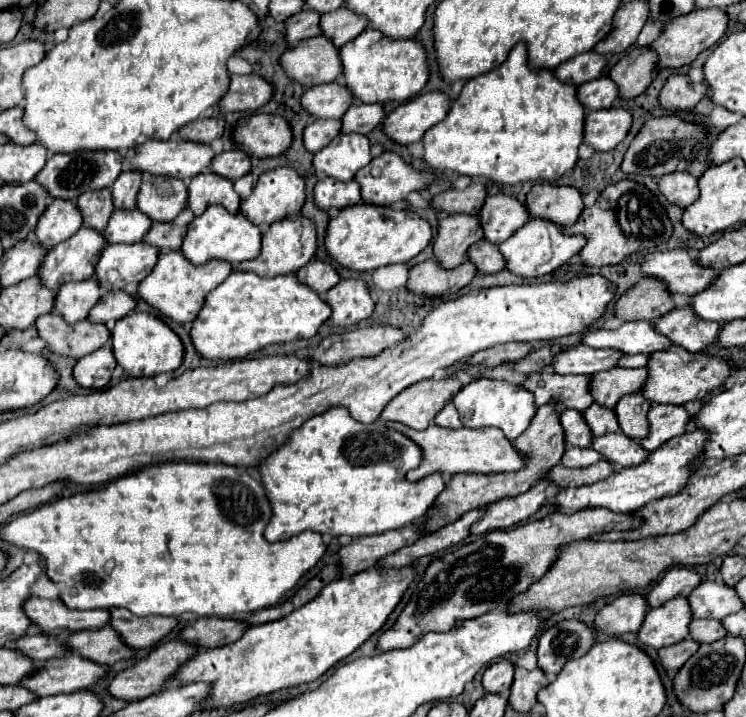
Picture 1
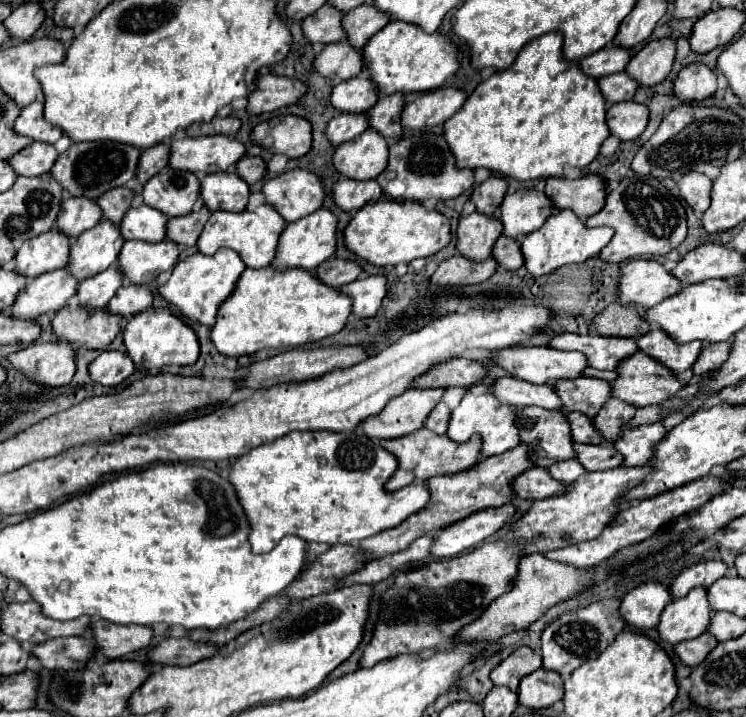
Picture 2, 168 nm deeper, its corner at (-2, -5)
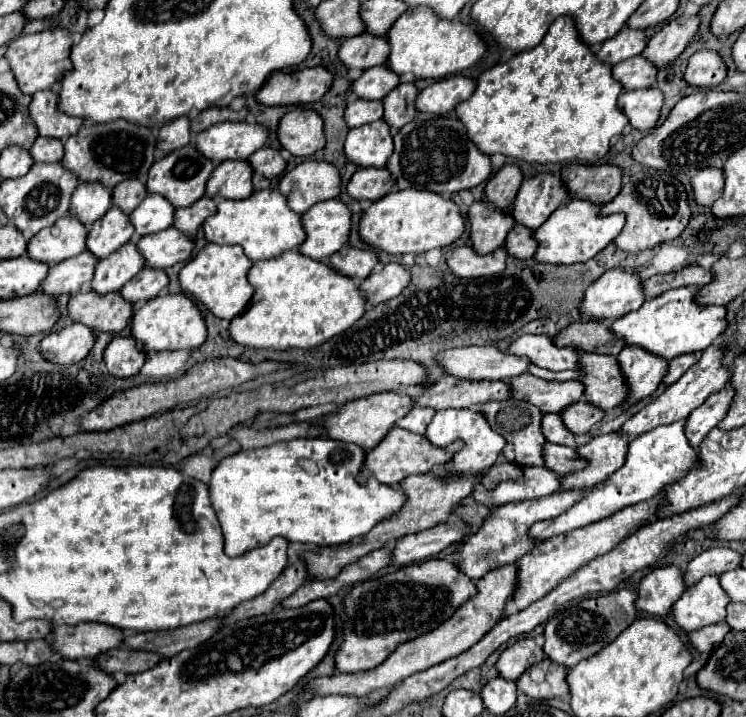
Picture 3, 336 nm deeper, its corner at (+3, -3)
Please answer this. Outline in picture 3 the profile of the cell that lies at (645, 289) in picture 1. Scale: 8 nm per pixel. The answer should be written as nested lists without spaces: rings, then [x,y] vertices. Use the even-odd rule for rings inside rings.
[[[581,321],[565,327],[561,333],[553,337],[557,347],[573,347],[581,353],[601,353],[617,357],[623,345],[617,345],[613,337],[609,337],[609,327],[603,321]]]

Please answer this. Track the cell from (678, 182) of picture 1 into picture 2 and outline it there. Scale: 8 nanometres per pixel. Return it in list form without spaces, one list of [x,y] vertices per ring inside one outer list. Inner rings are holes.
[[[686,173],[678,181],[680,195],[694,209],[696,215],[702,215],[710,205],[710,179],[702,173]]]

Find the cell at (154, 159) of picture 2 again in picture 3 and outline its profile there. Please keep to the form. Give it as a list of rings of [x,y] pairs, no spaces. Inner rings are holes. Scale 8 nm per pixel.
[[[177,117],[167,125],[161,125],[157,135],[157,147],[161,149],[161,153],[171,153],[173,149],[185,147],[189,143],[189,135],[189,117]]]

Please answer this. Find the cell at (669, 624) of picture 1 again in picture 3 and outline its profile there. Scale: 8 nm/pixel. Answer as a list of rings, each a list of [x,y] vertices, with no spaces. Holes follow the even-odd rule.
[[[707,575],[697,585],[687,587],[683,597],[673,605],[675,623],[691,633],[711,623],[723,623],[727,615],[729,595],[719,583],[719,575]]]

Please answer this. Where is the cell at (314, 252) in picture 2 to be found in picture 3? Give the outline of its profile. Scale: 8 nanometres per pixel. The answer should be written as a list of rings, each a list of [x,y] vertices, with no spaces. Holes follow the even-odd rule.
[[[329,199],[313,205],[307,213],[303,213],[307,239],[303,245],[299,245],[299,253],[317,261],[327,261],[349,241],[351,217],[351,207],[339,199]]]

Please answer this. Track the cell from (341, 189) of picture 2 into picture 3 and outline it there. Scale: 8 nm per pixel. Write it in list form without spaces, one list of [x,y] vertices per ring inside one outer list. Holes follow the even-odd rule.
[[[357,169],[347,185],[347,193],[357,201],[377,201],[395,187],[395,179],[389,169]]]

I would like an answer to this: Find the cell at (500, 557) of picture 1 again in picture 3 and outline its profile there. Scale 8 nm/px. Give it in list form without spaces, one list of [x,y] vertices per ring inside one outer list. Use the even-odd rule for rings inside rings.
[[[445,559],[407,565],[379,579],[353,585],[343,599],[343,641],[335,653],[335,669],[339,673],[355,673],[381,665],[399,643],[411,641],[447,621],[473,593],[477,593],[475,581]]]

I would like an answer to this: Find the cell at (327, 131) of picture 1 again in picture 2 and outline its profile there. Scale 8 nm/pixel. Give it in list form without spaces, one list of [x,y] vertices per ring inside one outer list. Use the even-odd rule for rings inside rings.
[[[338,113],[326,125],[326,137],[332,143],[332,147],[338,147],[340,143],[354,139],[356,135],[360,135],[366,129],[368,129],[368,121],[366,121],[364,113],[358,113],[358,115]]]

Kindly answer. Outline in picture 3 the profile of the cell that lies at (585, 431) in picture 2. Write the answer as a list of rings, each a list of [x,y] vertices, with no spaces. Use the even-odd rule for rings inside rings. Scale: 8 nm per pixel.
[[[547,413],[541,417],[541,429],[543,435],[549,443],[557,443],[557,445],[567,445],[567,447],[577,447],[575,443],[575,435],[569,433],[569,429],[565,429],[561,417],[557,413]]]

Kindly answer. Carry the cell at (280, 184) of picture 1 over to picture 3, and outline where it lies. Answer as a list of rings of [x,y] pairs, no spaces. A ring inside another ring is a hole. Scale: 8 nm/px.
[[[303,161],[279,181],[279,191],[287,195],[289,207],[305,213],[319,201],[337,199],[341,193],[339,169],[327,161]]]

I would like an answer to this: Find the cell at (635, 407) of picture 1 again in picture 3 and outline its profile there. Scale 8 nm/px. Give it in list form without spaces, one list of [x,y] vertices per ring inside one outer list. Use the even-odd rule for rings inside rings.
[[[581,399],[581,401],[577,401],[577,403],[569,405],[569,407],[565,407],[559,415],[561,415],[565,427],[571,433],[575,433],[575,435],[589,433],[589,429],[593,425],[597,425],[605,417],[605,413],[601,409],[597,409],[593,405],[587,405],[585,399]]]

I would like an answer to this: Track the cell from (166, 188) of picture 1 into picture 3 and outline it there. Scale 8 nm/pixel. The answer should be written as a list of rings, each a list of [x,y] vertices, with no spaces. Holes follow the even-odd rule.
[[[185,145],[181,149],[175,149],[173,153],[161,155],[153,163],[153,167],[149,171],[149,179],[147,179],[147,191],[163,195],[175,207],[189,207],[205,195],[205,183],[211,177],[213,167],[215,167],[215,163],[211,159],[203,157],[193,145]]]

